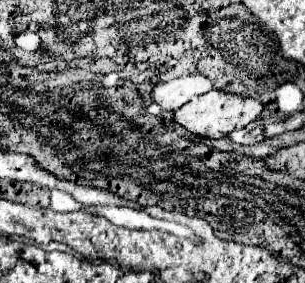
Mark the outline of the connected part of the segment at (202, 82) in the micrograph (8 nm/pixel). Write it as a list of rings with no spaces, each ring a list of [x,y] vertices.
[[[201,73],[183,75],[167,83],[157,83],[153,89],[153,101],[165,111],[177,111],[181,105],[189,103],[193,95],[203,95],[213,89],[209,77]]]

